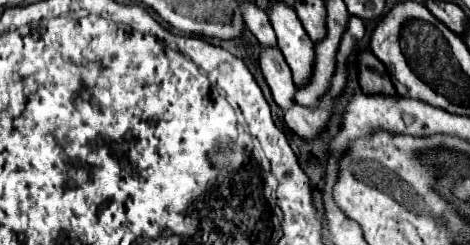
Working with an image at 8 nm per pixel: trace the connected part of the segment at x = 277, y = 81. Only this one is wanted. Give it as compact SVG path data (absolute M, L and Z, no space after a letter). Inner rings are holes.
M260 46L260 70L272 90L274 102L282 110L286 110L294 102L296 86L292 82L292 74L288 64L284 62L284 56L276 46Z

